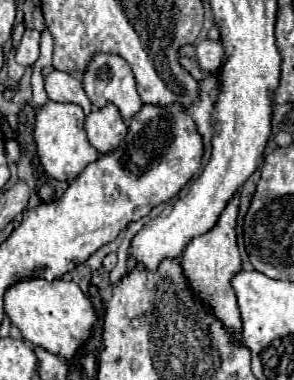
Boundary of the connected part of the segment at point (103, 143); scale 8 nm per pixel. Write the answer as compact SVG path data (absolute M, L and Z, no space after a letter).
M107 104L103 108L93 108L93 112L85 118L85 132L89 142L101 152L107 154L117 148L117 144L125 138L127 126L121 120L115 104Z

